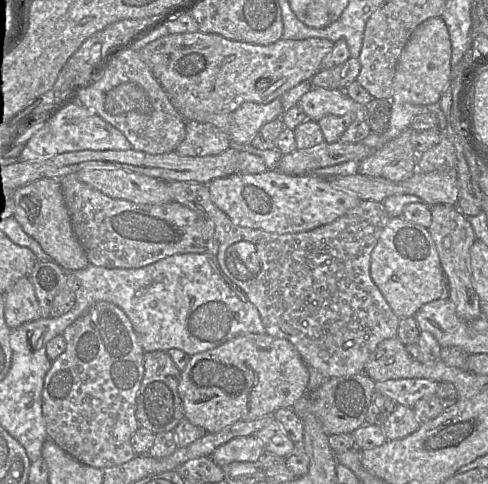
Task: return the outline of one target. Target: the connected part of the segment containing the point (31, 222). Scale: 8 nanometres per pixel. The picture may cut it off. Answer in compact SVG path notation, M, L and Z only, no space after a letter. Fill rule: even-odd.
M45 177L17 188L13 194L16 202L15 214L25 233L34 238L65 272L73 272L85 268L89 261L73 232L59 180Z

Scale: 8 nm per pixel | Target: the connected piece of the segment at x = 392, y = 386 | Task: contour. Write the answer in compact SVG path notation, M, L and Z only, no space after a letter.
M425 378L390 379L375 382L375 390L392 399L397 405L413 407L421 398L435 394L438 384Z

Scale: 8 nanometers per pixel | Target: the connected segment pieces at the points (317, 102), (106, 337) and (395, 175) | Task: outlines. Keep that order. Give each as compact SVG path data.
M311 88L301 97L298 106L314 121L326 115L344 116L350 112L363 115L365 107L352 100L345 90L325 88Z
M100 301L90 307L84 315L75 320L70 326L68 326L62 333L62 337L65 339L66 348L54 361L51 363L51 367L44 377L43 389L42 389L42 415L45 422L46 432L48 439L51 439L62 450L70 454L79 462L86 464L94 468L110 468L121 465L128 462L136 456L133 450L130 439L131 436L139 428L139 424L136 419L136 397L140 388L141 380L144 374L144 353L138 338L132 328L132 324L126 314L113 303Z
M411 128L406 129L400 136L359 162L358 174L393 182L411 178L418 169L418 154L411 143L413 132Z

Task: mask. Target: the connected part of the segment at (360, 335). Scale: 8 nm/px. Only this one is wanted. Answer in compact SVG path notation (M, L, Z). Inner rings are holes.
M173 181L167 183L175 202L197 211L213 223L215 236L219 242L219 249L215 256L217 262L223 273L233 281L257 307L266 333L275 338L288 340L296 348L305 364L308 367L313 367L318 370L326 379L364 373L364 367L378 344L397 335L399 318L395 315L370 275L371 253L375 248L383 229L390 220L382 203L371 200L362 200L356 207L352 208L345 215L330 224L305 232L277 234L266 232L261 229L241 227L234 224L231 219L213 203L208 184L187 181Z

